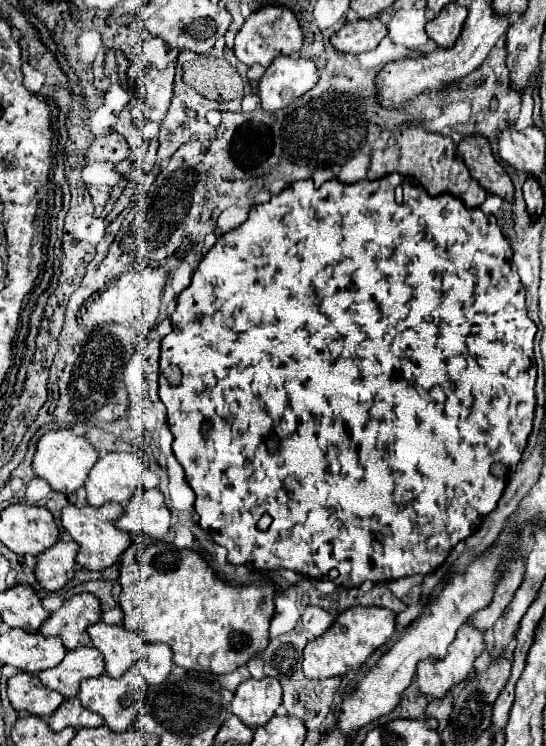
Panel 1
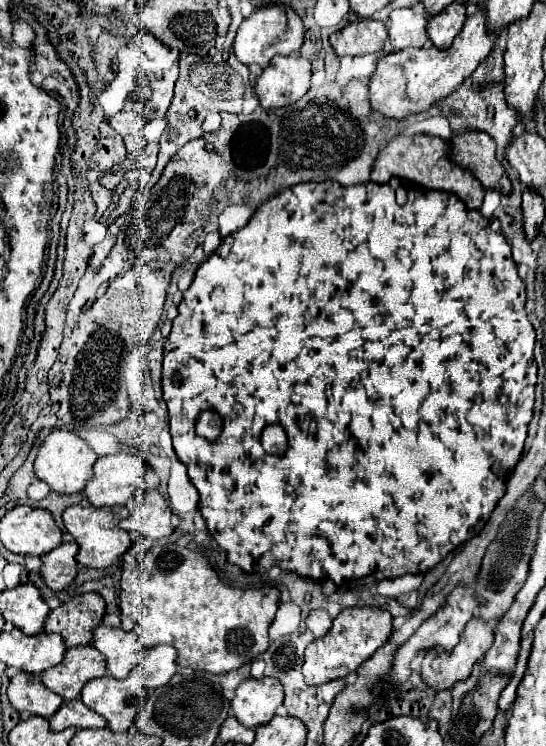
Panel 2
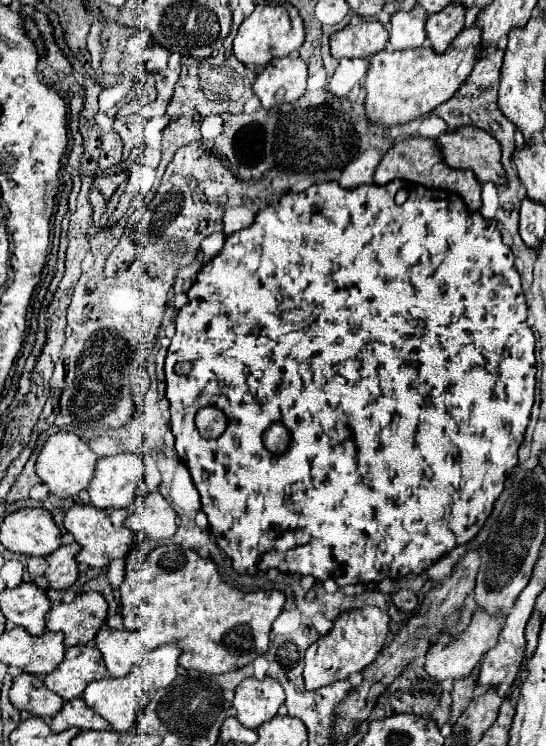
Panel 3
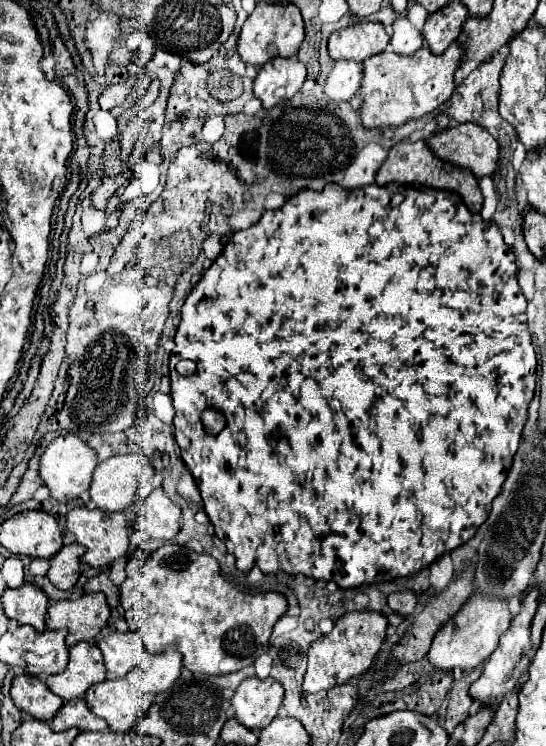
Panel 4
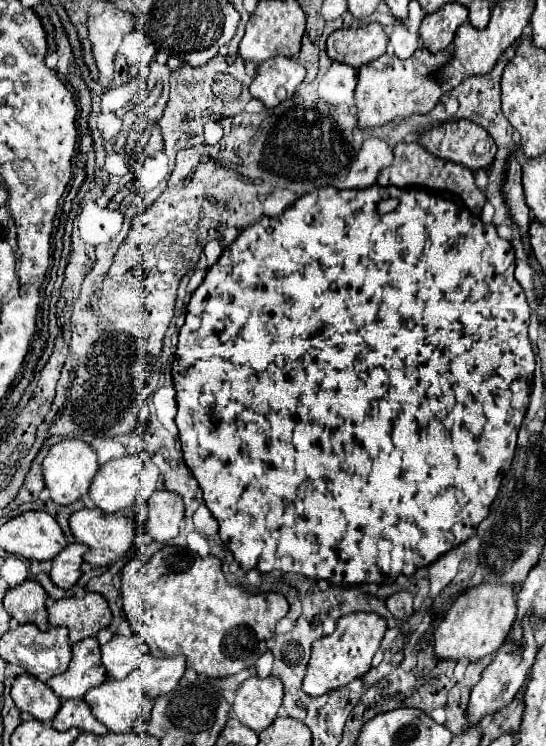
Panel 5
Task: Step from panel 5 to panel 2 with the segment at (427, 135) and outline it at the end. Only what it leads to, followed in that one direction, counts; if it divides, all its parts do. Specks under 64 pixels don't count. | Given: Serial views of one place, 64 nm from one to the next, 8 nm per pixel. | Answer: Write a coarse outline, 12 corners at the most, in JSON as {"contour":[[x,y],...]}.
{"contour":[[486,132],[456,134],[452,160],[486,190],[510,196],[512,184]]}

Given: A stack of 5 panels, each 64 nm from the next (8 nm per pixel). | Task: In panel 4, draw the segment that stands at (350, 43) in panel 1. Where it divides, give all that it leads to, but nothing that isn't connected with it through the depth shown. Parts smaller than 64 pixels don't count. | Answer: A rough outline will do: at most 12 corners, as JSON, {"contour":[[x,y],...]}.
{"contour":[[358,22],[328,40],[334,60],[364,62],[388,46],[380,22]]}

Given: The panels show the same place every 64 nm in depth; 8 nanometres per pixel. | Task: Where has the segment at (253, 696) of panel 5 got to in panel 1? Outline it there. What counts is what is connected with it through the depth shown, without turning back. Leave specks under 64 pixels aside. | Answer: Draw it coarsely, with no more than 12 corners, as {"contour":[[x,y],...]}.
{"contour":[[276,678],[246,680],[232,714],[250,728],[266,724],[282,704]]}

